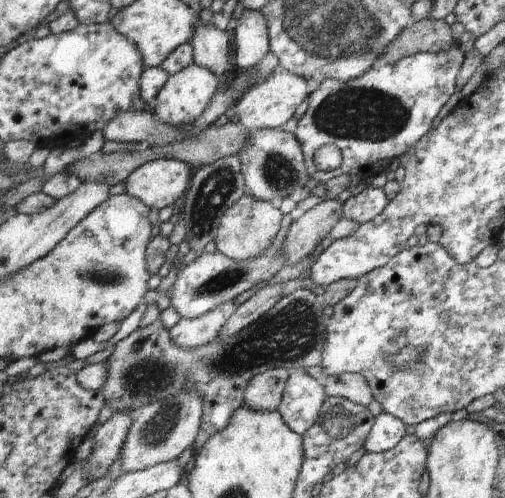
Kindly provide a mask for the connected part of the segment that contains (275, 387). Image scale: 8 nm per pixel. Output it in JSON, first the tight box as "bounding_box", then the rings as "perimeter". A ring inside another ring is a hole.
{"bounding_box":[243,369,289,412],"perimeter":[[[271,369],[255,375],[246,388],[243,407],[259,412],[278,410],[289,377],[285,369]]]}

